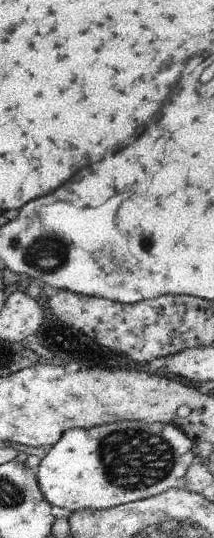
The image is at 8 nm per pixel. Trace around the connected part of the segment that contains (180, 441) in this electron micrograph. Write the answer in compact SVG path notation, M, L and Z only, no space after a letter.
M116 422L106 426L96 426L88 430L72 428L62 432L60 440L46 452L40 460L40 466L34 470L38 488L48 500L48 504L66 508L70 512L76 510L110 510L114 506L132 504L138 500L146 500L158 496L166 490L184 488L184 476L194 462L196 454L192 452L194 442L174 424L160 422Z

